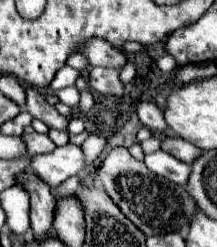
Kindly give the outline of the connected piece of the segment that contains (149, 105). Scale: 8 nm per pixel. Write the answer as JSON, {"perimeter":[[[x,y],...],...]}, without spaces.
{"perimeter":[[[140,101],[138,105],[136,105],[136,115],[140,117],[140,121],[148,127],[148,129],[152,129],[152,131],[168,131],[168,125],[164,123],[164,111],[158,107],[158,105],[154,105],[152,101]]]}

